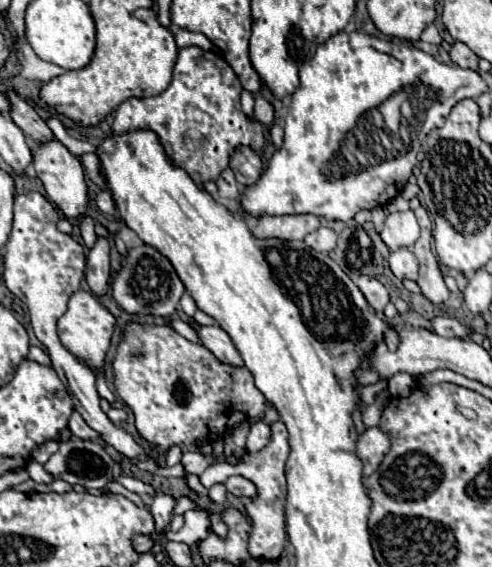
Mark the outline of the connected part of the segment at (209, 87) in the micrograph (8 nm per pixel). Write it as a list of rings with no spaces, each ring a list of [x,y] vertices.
[[[185,46],[179,50],[169,88],[159,96],[125,100],[115,112],[113,130],[127,132],[147,128],[157,132],[171,160],[187,170],[195,182],[205,184],[219,178],[219,174],[229,166],[229,158],[237,146],[257,144],[263,148],[261,124],[243,114],[239,102],[241,92],[243,86],[225,58],[211,50]]]

